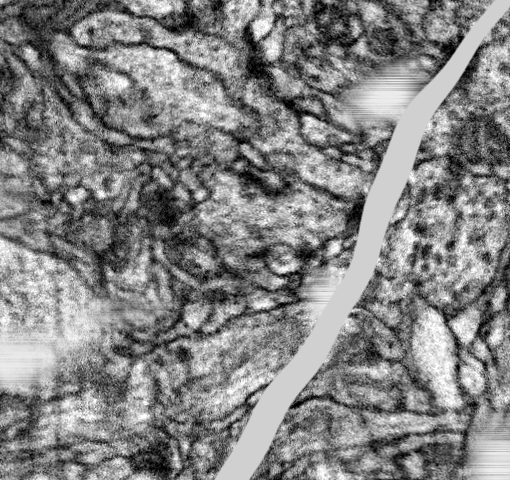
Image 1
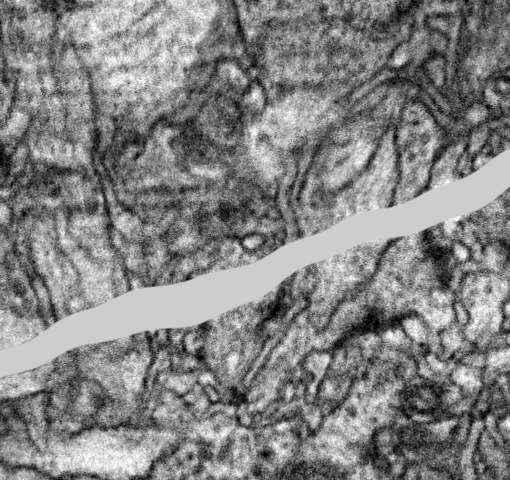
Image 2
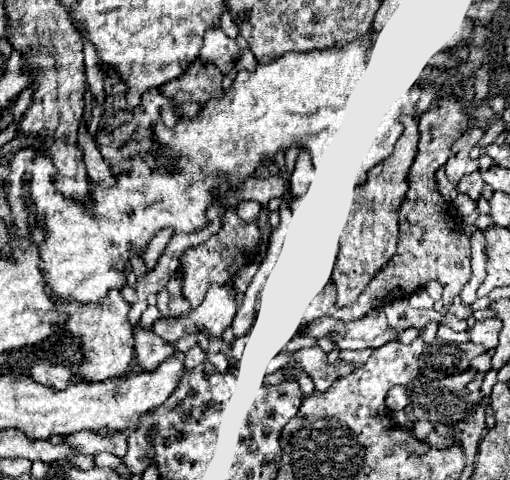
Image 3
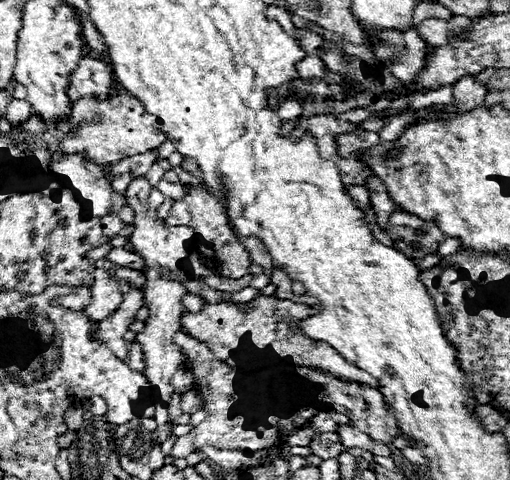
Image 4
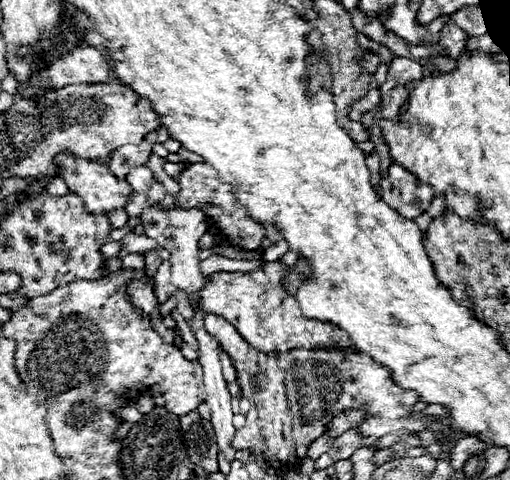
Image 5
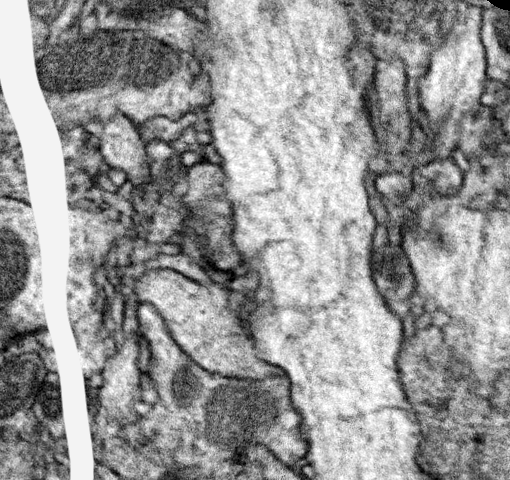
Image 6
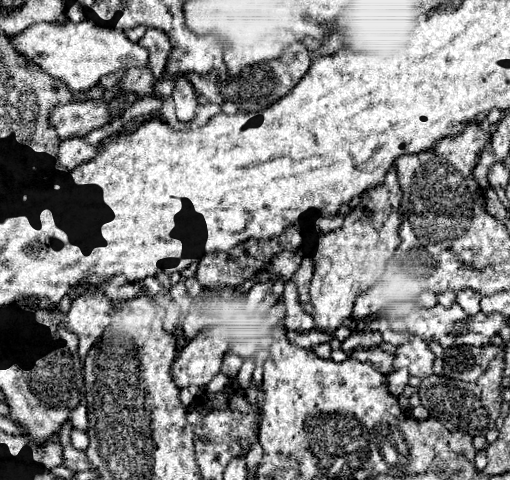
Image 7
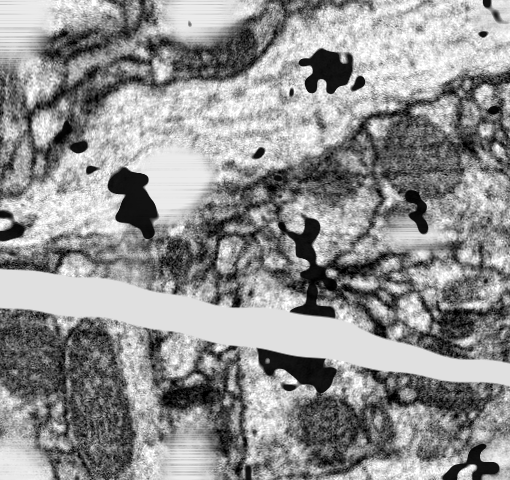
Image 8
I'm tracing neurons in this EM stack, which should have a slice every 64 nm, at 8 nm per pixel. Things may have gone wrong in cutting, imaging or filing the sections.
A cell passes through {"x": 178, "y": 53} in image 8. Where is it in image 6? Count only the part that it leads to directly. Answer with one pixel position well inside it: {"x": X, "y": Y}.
{"x": 395, "y": 183}

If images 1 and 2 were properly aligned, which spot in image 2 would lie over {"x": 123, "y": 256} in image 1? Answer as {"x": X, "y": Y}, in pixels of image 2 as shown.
{"x": 188, "y": 153}

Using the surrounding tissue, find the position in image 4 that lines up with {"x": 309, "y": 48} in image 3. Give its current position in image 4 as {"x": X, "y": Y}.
{"x": 439, "y": 323}

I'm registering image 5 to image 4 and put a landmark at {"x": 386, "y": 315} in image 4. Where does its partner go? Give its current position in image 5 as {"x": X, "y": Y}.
{"x": 389, "y": 284}

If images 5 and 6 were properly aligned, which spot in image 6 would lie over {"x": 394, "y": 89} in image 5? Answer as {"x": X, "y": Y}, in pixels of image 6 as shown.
{"x": 428, "y": 186}

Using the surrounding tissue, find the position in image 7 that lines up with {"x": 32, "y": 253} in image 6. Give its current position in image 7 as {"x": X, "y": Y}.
{"x": 313, "y": 406}

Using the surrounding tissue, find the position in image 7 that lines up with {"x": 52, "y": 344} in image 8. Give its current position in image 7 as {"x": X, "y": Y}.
{"x": 72, "y": 354}

